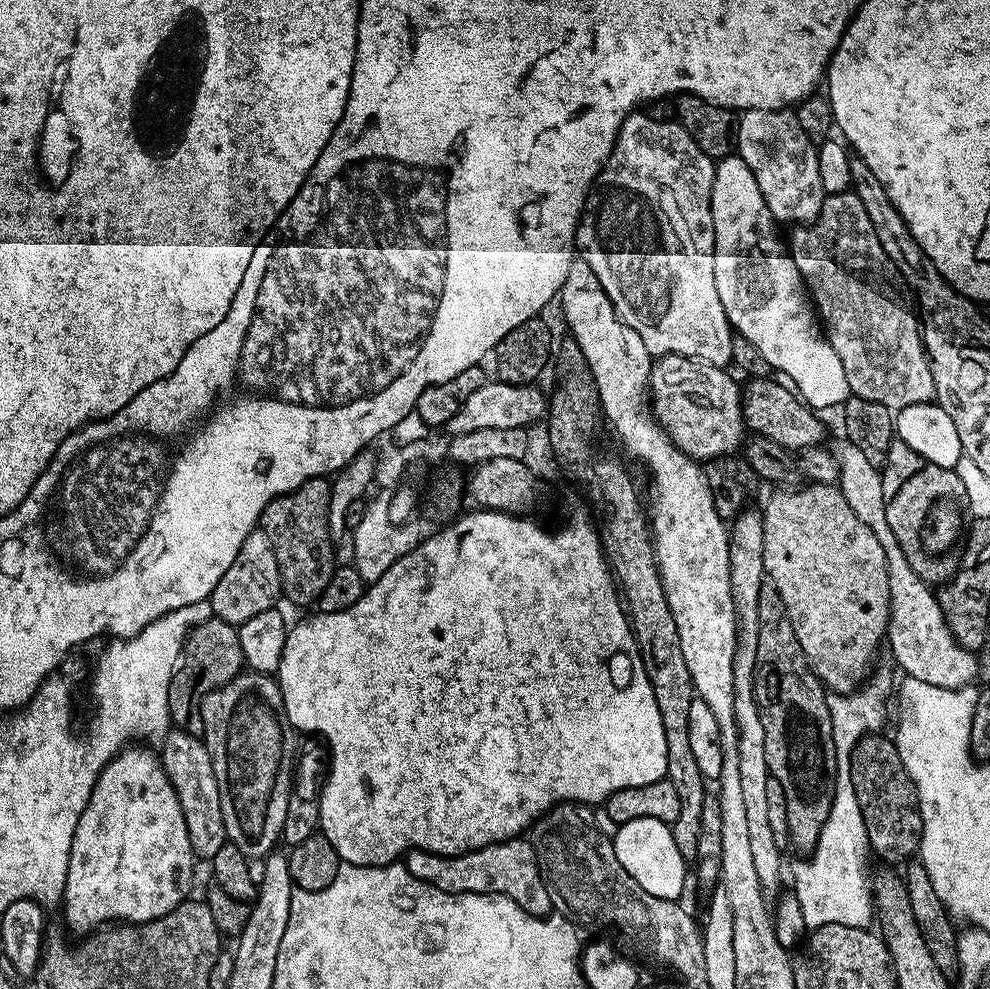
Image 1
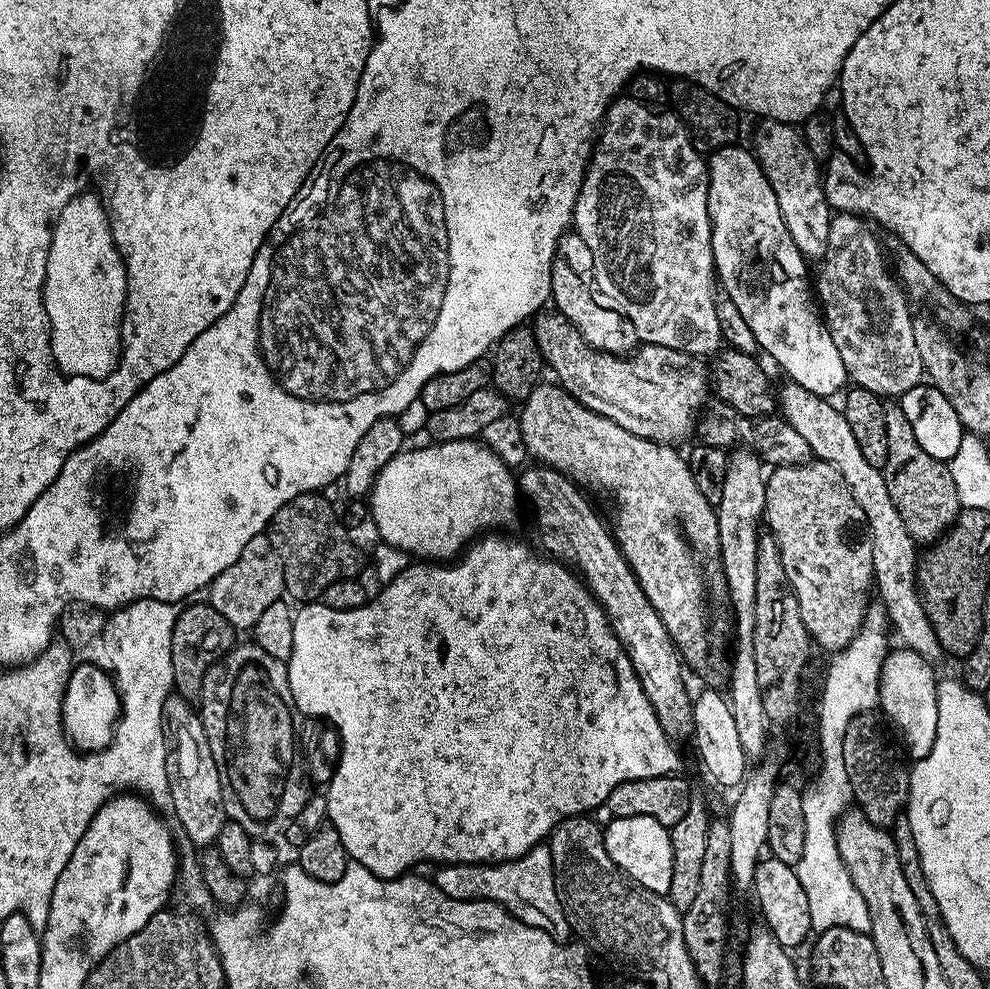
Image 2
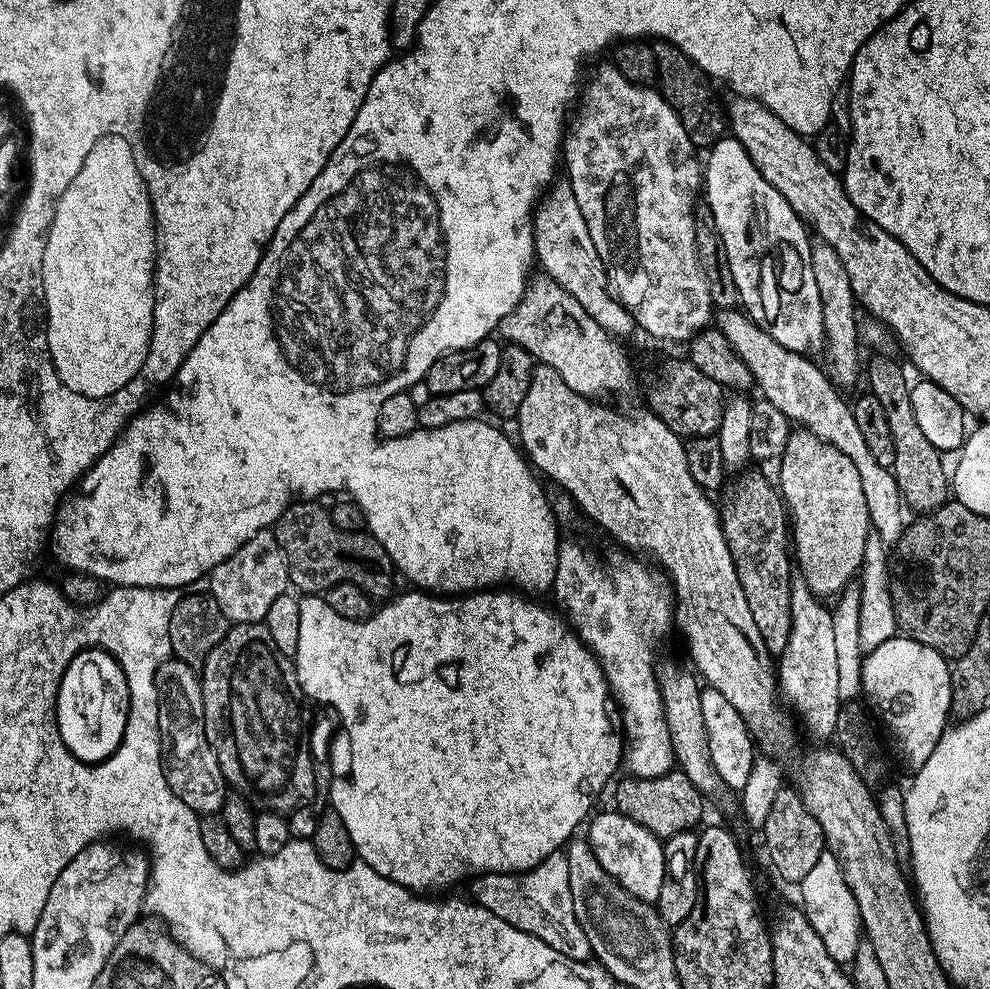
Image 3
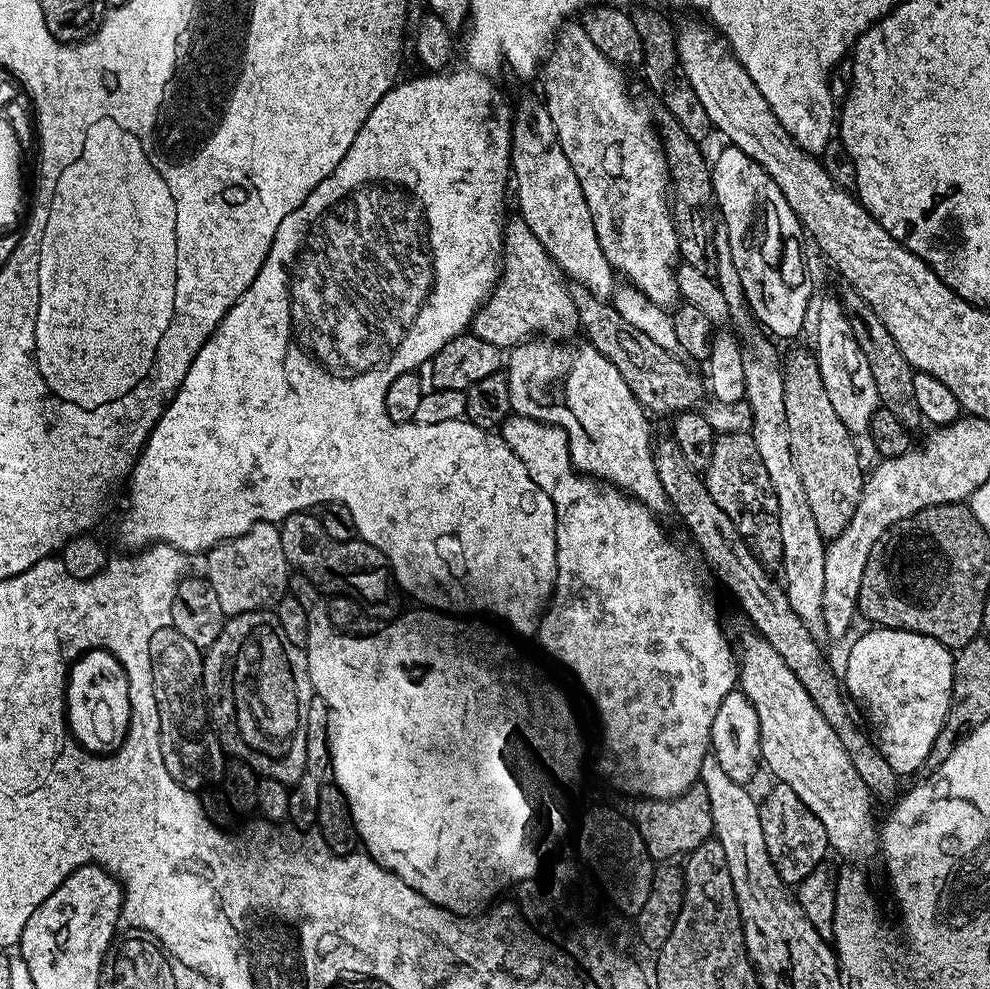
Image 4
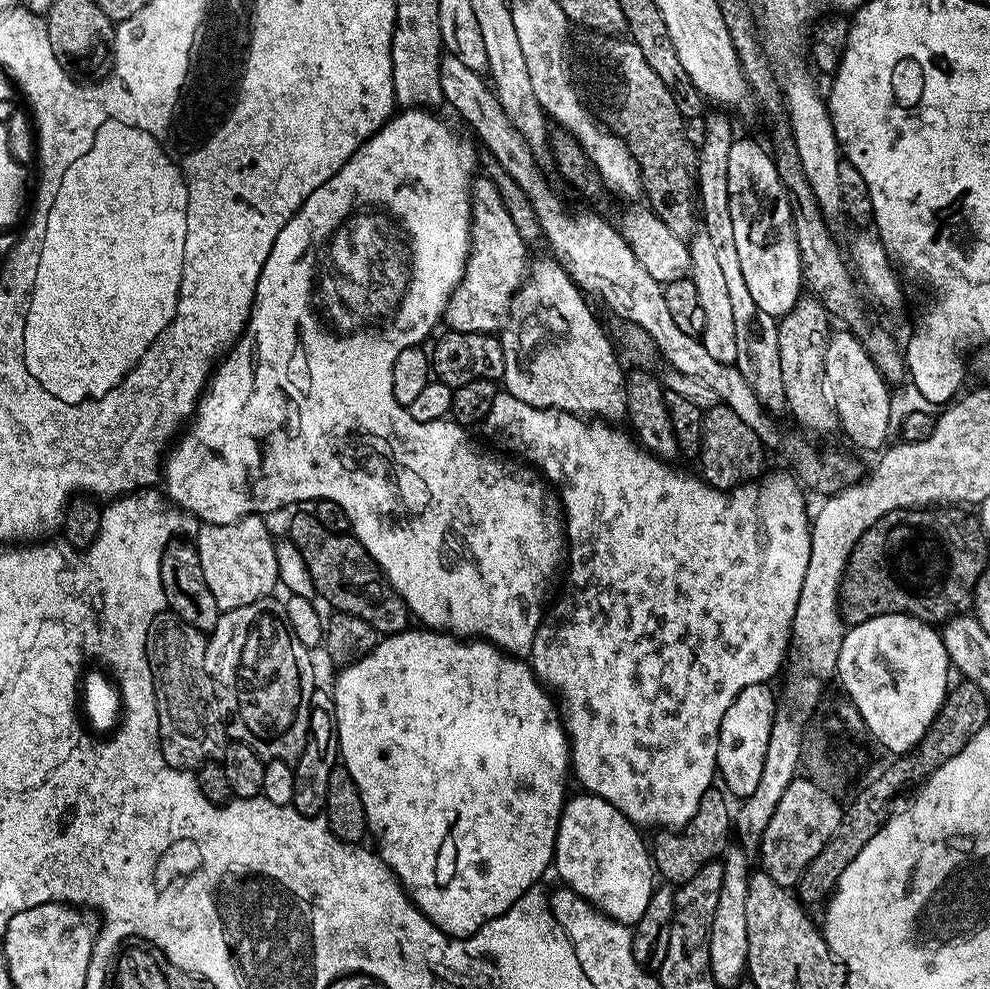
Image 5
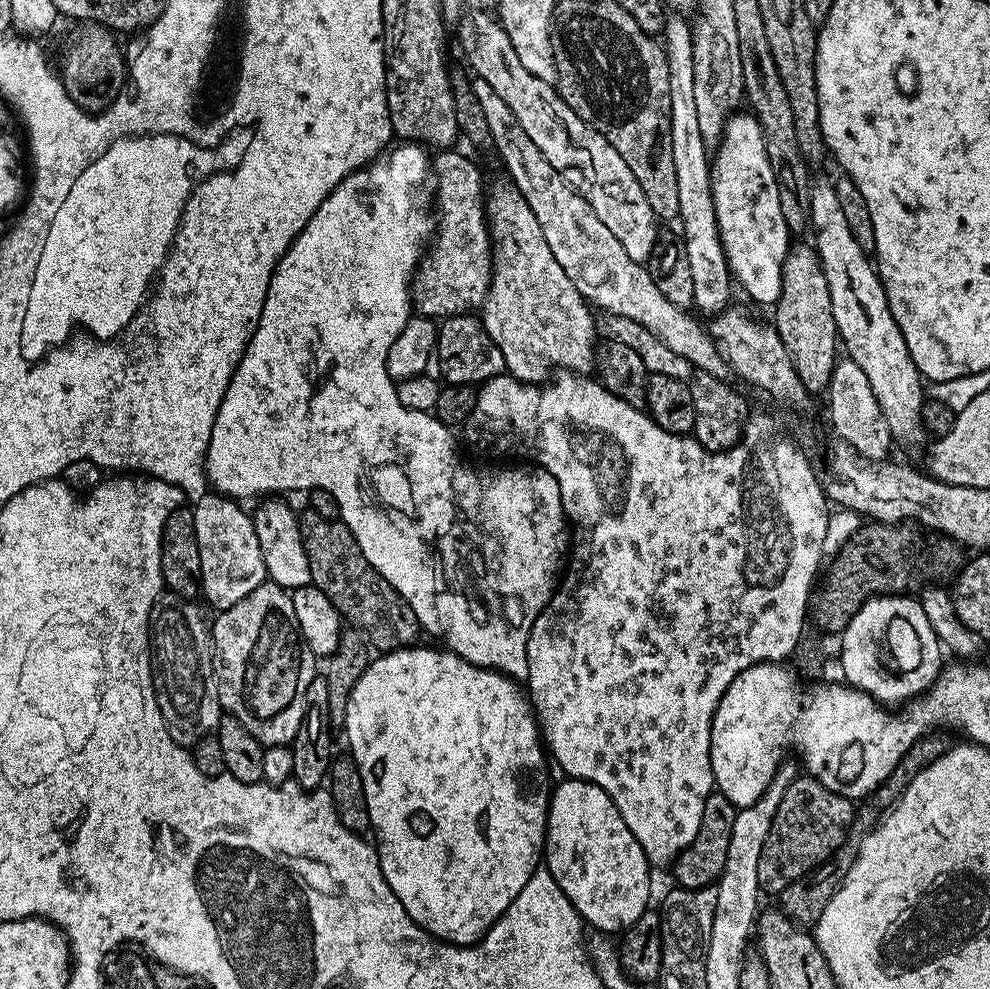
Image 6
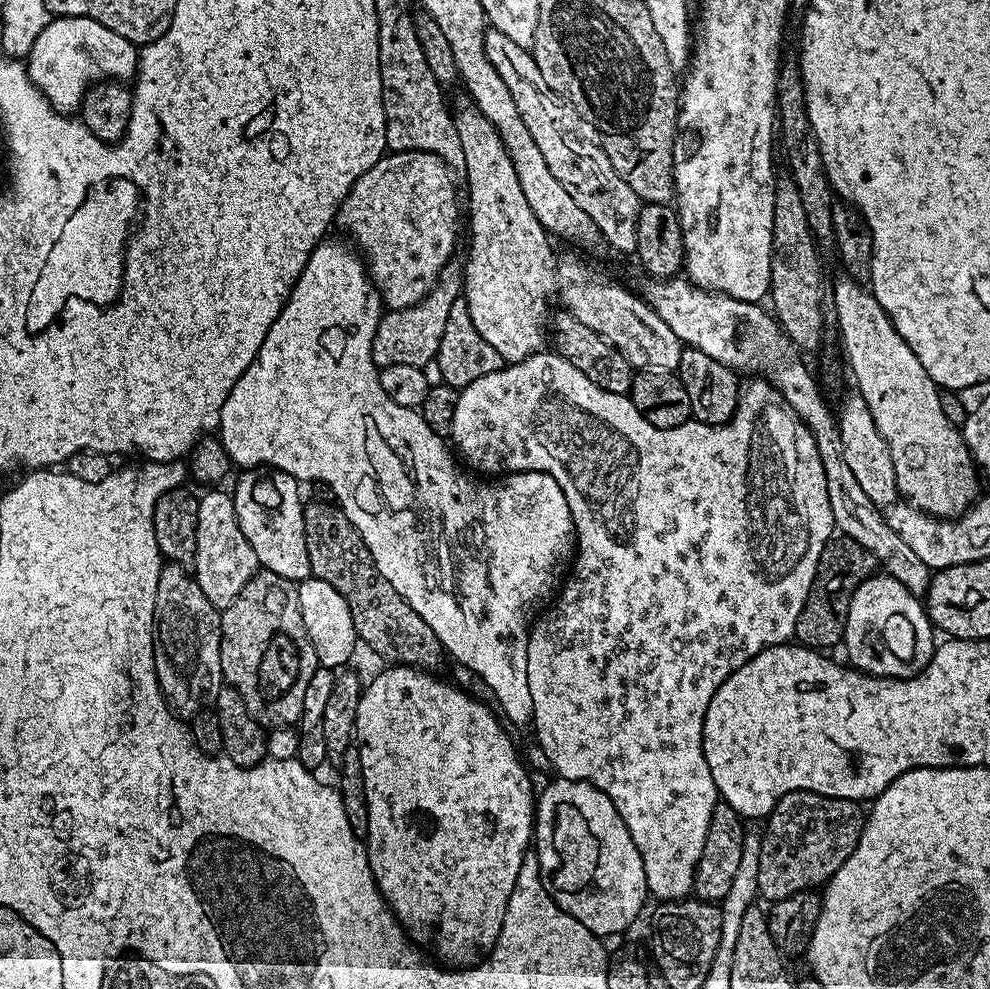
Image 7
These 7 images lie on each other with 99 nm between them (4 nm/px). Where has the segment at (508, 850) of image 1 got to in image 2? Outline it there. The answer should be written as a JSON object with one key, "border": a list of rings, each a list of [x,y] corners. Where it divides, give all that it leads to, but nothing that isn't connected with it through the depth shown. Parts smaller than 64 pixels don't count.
{"border":[[[547,843],[535,844],[529,852],[500,864],[441,864],[430,876],[432,883],[455,900],[489,900],[501,904],[526,926],[543,928],[553,936],[563,937],[568,923],[560,909],[556,893],[556,867],[552,865]]]}

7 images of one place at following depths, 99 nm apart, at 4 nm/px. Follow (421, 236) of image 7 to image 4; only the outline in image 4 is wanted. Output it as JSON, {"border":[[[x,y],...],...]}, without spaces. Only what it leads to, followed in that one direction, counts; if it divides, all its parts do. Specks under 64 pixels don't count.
{"border":[[[509,219],[504,226],[500,275],[492,293],[472,317],[471,335],[490,342],[495,348],[511,350],[537,334],[552,334],[548,332],[576,323],[576,307],[568,293],[564,273],[552,261],[542,242],[530,234],[530,226],[524,220]]]}

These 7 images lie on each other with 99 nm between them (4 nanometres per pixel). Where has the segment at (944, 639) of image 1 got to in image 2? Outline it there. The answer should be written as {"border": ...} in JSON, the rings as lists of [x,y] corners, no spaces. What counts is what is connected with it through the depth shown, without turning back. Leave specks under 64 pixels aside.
{"border":[[[788,382],[785,385],[778,392],[778,408],[783,418],[806,438],[815,459],[825,460],[843,474],[846,486],[850,486],[850,494],[854,494],[854,502],[862,506],[862,514],[866,514],[866,522],[872,535],[874,588],[878,599],[886,606],[888,623],[895,639],[897,636],[903,647],[918,653],[923,660],[936,662],[942,656],[942,649],[926,618],[920,593],[916,590],[918,545],[906,530],[902,514],[898,514],[894,502],[890,502],[890,490],[886,490],[883,471],[866,462],[858,441],[850,431],[850,422],[846,422],[843,411],[837,405],[835,408],[831,399],[812,394],[798,384]]]}

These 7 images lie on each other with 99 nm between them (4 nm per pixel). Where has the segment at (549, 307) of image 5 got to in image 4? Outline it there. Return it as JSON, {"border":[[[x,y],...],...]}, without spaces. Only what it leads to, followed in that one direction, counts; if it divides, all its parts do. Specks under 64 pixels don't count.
{"border":[[[533,338],[524,341],[523,344],[517,344],[515,348],[511,349],[509,358],[506,360],[506,375],[508,378],[508,385],[510,386],[510,406],[512,412],[518,416],[525,416],[531,420],[540,420],[544,424],[554,424],[557,428],[566,433],[568,436],[568,452],[572,455],[572,467],[576,469],[577,473],[593,477],[601,482],[607,483],[617,487],[622,492],[627,492],[628,495],[636,497],[653,512],[663,513],[663,508],[669,507],[668,496],[664,492],[662,482],[658,480],[658,470],[655,466],[656,453],[654,451],[654,435],[652,436],[652,428],[648,425],[650,419],[649,413],[638,402],[638,398],[634,398],[634,394],[630,390],[630,386],[626,386],[626,378],[622,378],[622,374],[618,374],[618,366],[614,366],[614,362],[610,362],[610,358],[603,356],[594,345],[581,342],[581,344],[572,344],[567,348],[564,344],[551,344],[551,339],[548,338]]]}

